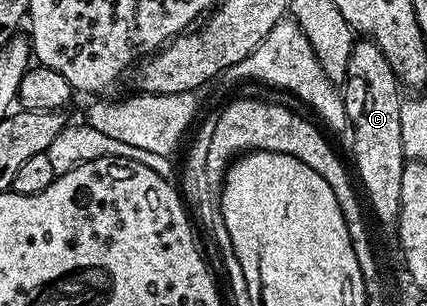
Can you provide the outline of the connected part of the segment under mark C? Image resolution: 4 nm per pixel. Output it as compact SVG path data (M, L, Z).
M359 40L356 41L355 47L351 50L351 55L349 56L349 64L347 65L347 77L343 79L341 83L341 93L343 95L343 106L347 109L347 120L349 123L349 134L352 134L353 137L355 137L355 170L354 173L357 175L359 173L359 178L361 181L363 181L363 190L362 193L365 195L367 193L367 198L369 201L371 201L371 210L373 213L376 214L377 217L380 218L383 222L391 222L391 224L398 223L399 220L399 205L401 204L401 172L403 171L403 164L405 161L405 155L403 155L403 102L401 99L399 99L399 90L401 91L401 83L398 78L396 78L395 73L393 72L393 68L389 68L389 60L385 60L385 52L381 52L381 48L377 48L377 44L375 42L372 42L370 40Z

